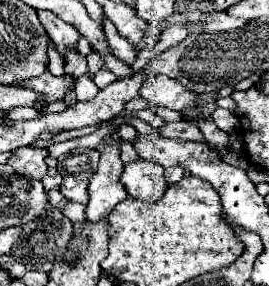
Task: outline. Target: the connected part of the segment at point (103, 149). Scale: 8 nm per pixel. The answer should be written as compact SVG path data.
M114 138L102 140L98 150L100 150L100 166L96 176L88 182L90 202L86 206L86 218L92 222L106 220L112 208L128 196L128 192L120 184L124 164L118 158L120 152L116 150Z

